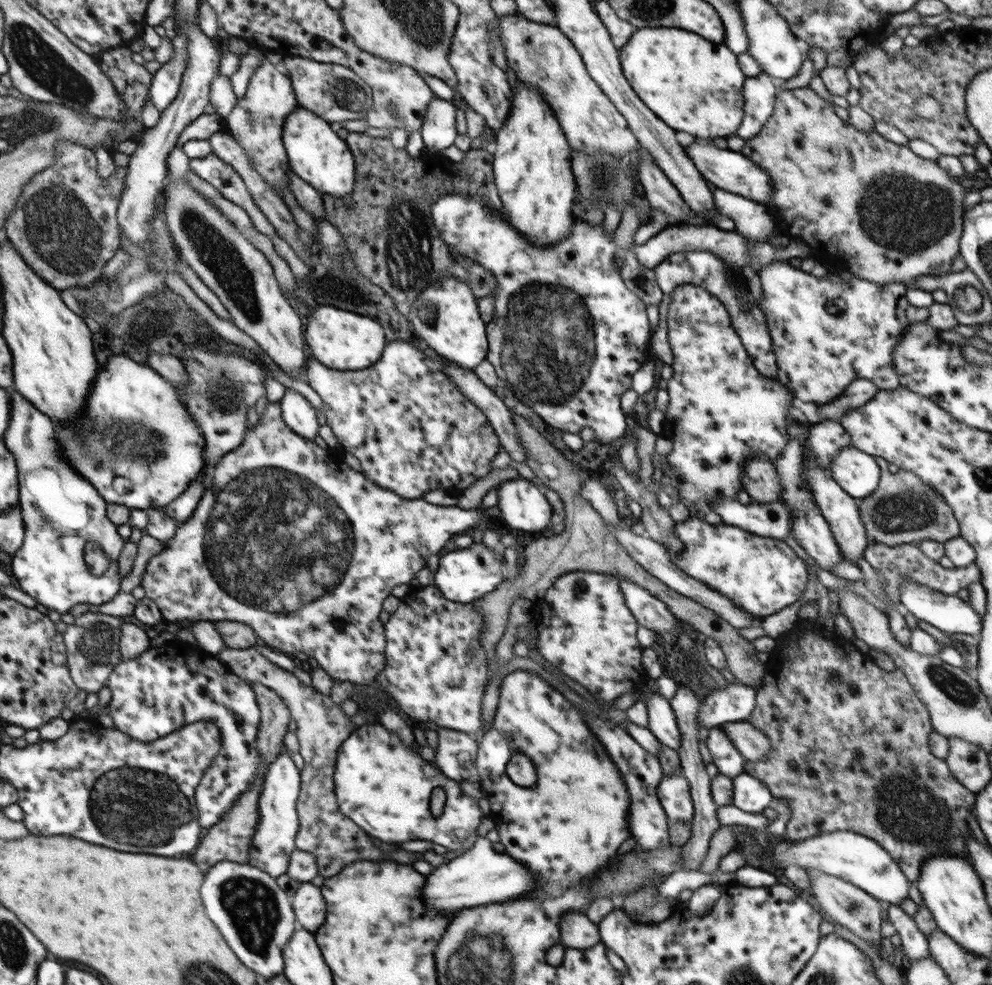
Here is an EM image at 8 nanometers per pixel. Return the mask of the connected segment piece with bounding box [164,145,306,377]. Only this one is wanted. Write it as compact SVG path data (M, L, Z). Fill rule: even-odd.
M175 147L167 158L168 180L164 194L167 204L167 224L173 234L173 241L180 252L181 260L188 264L198 275L198 278L218 296L224 308L231 314L234 324L254 339L260 345L262 351L267 354L286 374L297 377L300 369L304 366L304 346L302 318L292 310L284 293L280 290L278 281L275 279L273 266L267 256L258 250L240 231L232 224L213 204L210 204L202 195L186 185L186 172L190 170L190 157L182 150Z

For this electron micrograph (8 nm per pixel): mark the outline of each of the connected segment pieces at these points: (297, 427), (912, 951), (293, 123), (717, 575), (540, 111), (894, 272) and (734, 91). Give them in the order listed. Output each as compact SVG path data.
M286 389L280 401L283 421L290 430L302 438L314 439L318 434L318 416L316 409L310 405L302 394Z
M889 904L887 910L892 926L896 928L898 936L902 939L903 953L907 956L908 961L930 957L928 937L917 927L913 917L895 904Z
M301 106L284 121L282 142L294 174L313 186L320 194L347 196L355 187L355 158L345 140L338 137L335 127Z
M697 515L675 523L673 533L683 542L683 551L667 554L675 566L726 595L736 607L755 616L757 622L794 604L806 590L806 563L784 540L760 536L724 522L710 524Z
M523 80L513 90L511 113L503 124L494 138L493 175L504 213L533 244L552 246L571 234L575 222L572 204L579 197L571 169L572 148L553 110Z
M810 87L793 88L792 90L780 90L775 98L775 109L770 119L756 136L749 138L742 150L744 156L747 156L754 164L761 166L773 180L773 194L771 202L767 208L770 212L770 221L777 226L777 230L786 237L786 241L800 241L800 244L807 242L809 245L820 248L823 254L833 256L848 267L852 275L872 281L876 284L904 283L907 288L919 276L928 276L933 274L932 270L936 268L937 276L948 274L950 266L959 253L959 240L963 231L963 214L965 211L964 188L958 184L958 178L948 175L948 172L942 169L937 161L926 160L917 154L914 154L910 147L898 145L890 140L884 139L876 130L872 132L860 132L849 124L838 118L834 111L834 104L820 97Z
M640 28L636 34L632 34L632 38L619 50L619 59L624 76L634 89L634 92L640 97L640 100L644 100L644 104L646 104L660 120L664 120L670 128L688 132L688 134L692 134L692 136L696 136L696 138L714 139L718 137L727 138L736 128L740 127L744 108L743 84L747 77L738 64L737 55L734 54L730 48L724 46L724 44L712 44L712 42L704 40L702 36L696 36L696 34L686 32L686 30L680 30L680 28Z

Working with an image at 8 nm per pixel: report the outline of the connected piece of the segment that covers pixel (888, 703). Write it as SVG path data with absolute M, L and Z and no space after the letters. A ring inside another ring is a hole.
M798 621L795 623L795 629L791 633L786 633L787 637L794 638L794 646L780 646L776 651L776 659L779 662L779 670L774 674L768 673L763 677L762 688L757 690L756 704L752 714L747 721L761 730L771 743L771 749L765 760L746 761L744 763L744 772L755 776L758 780L766 783L771 795L776 799L776 804L780 801L788 804L788 808L793 812L790 815L790 821L786 825L785 838L790 841L800 842L808 840L814 836L820 836L824 833L835 831L849 831L868 839L874 840L880 847L893 858L900 866L900 870L909 881L916 882L920 876L922 864L928 857L958 855L969 858L966 847L966 836L968 832L968 817L972 814L976 816L976 798L975 793L970 792L951 772L945 759L936 758L929 747L929 738L934 728L931 723L930 713L919 699L914 687L908 682L906 675L899 669L886 671L874 661L870 654L862 655L854 648L853 641L843 638L836 630L828 631L824 626L819 626L816 622ZM802 625L814 625L814 630L808 629L802 631Z

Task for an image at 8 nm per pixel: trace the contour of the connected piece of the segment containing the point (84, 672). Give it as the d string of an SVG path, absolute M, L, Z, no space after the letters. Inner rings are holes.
M88 612L75 617L74 624L67 626L64 640L67 641L71 679L80 690L98 693L102 686L107 684L110 673L121 661L119 642L123 624L124 622L116 616Z

